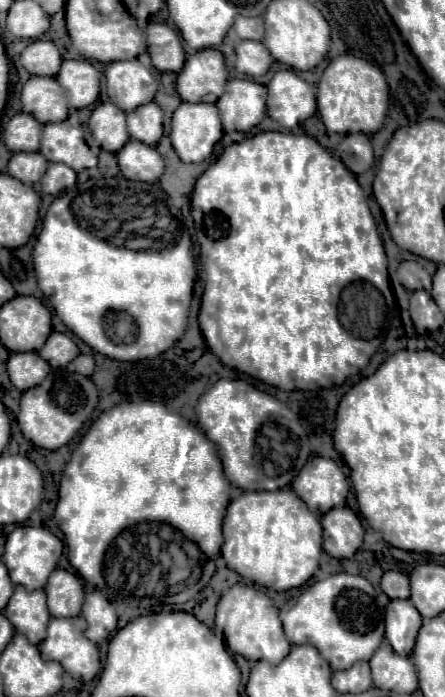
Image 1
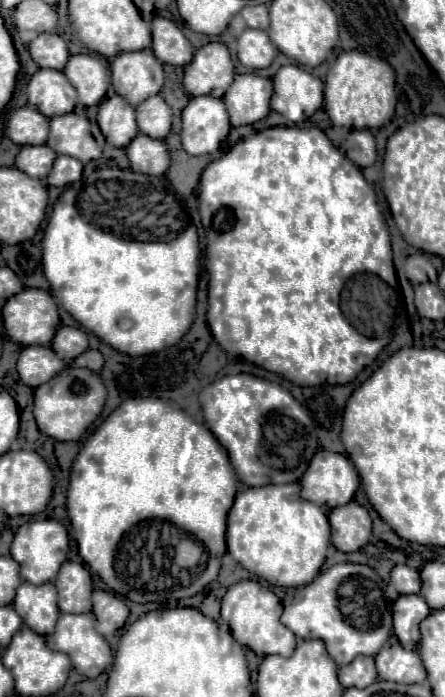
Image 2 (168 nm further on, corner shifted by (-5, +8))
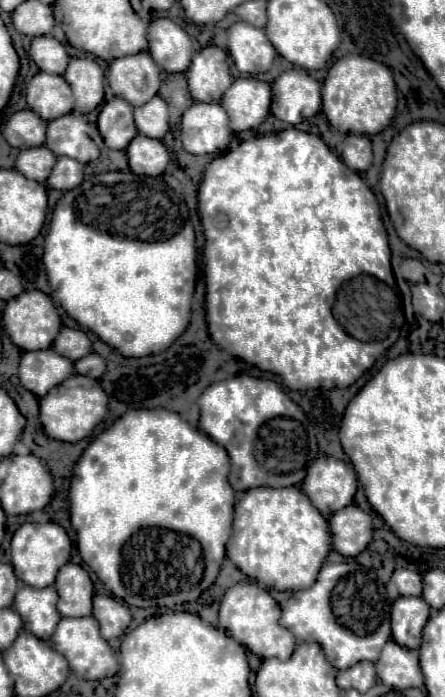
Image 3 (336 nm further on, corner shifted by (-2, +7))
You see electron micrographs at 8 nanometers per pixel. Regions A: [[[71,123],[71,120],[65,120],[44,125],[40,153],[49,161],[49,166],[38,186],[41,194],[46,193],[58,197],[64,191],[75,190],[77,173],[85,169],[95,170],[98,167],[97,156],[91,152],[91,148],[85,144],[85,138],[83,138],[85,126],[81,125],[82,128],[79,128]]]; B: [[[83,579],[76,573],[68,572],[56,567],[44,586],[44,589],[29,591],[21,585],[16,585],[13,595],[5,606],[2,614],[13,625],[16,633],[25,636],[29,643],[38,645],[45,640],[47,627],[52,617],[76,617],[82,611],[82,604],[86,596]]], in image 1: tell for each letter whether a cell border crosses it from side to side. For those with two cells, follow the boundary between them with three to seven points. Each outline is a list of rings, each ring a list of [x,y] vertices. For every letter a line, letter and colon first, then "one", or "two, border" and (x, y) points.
A: two, border (49, 163), (64, 163), (77, 172)
B: two, border (44, 589), (47, 609), (52, 616)

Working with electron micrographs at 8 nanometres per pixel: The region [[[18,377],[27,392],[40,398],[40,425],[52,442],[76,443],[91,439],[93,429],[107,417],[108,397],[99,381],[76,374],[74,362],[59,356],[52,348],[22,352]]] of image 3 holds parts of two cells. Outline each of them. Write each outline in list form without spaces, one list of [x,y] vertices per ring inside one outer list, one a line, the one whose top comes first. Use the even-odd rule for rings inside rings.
[[[52,348],[24,351],[20,357],[18,377],[27,392],[41,398],[48,390],[76,374],[74,362],[59,356]]]
[[[74,374],[48,390],[39,401],[39,420],[44,433],[52,442],[76,443],[91,439],[93,429],[105,421],[108,412],[108,397],[96,379]]]

